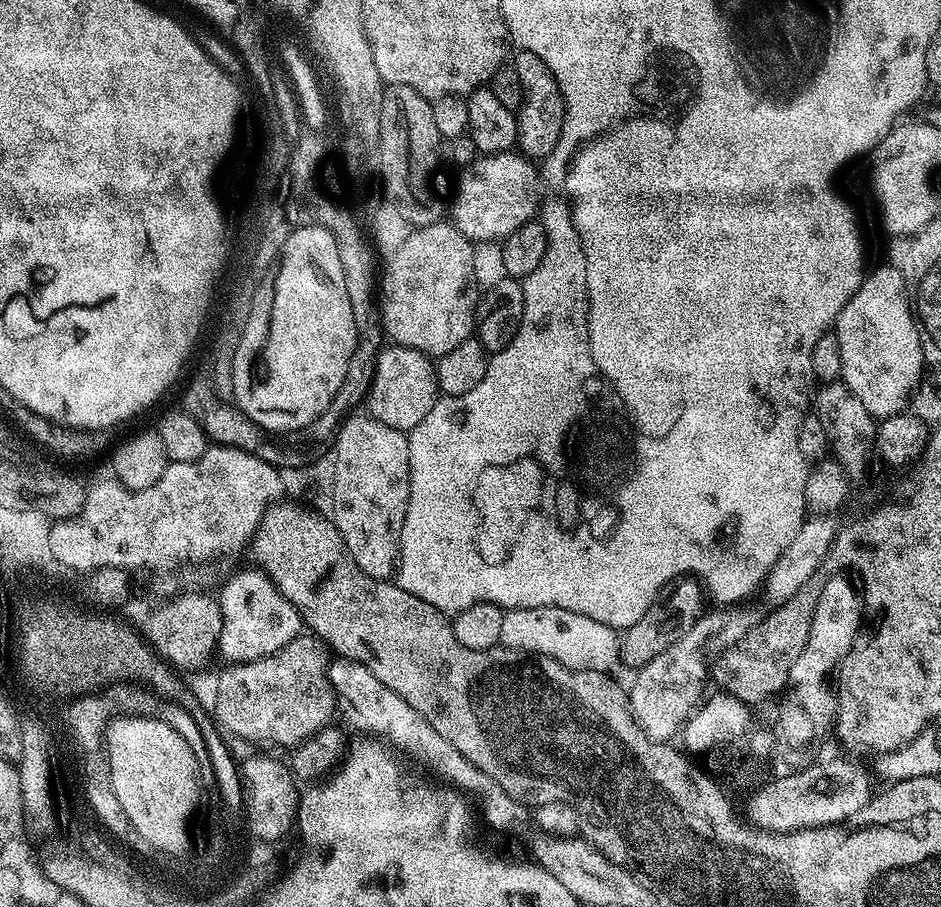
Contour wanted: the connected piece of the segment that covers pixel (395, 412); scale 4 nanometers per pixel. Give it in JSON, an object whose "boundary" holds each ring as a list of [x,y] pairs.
{"boundary":[[[392,344],[376,360],[376,373],[368,384],[366,412],[378,422],[386,426],[394,426],[394,430],[407,434],[414,426],[418,426],[418,422],[422,422],[422,418],[426,418],[426,414],[430,414],[430,406],[434,406],[437,398],[436,370],[433,361],[423,352],[404,348],[400,344]]]}

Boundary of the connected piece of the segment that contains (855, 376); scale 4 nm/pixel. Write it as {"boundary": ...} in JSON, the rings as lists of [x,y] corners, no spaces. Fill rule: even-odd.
{"boundary":[[[891,266],[876,268],[865,275],[856,293],[846,302],[836,319],[834,331],[838,338],[838,346],[842,346],[842,383],[846,385],[866,406],[866,410],[873,418],[885,416],[899,416],[905,411],[912,391],[920,384],[920,375],[925,375],[924,351],[920,341],[920,325],[912,311],[912,302],[908,298],[908,291],[904,285],[902,274]]]}

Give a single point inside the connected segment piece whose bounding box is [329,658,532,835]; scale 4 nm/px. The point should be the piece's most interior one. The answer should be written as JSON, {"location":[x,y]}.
{"location":[368,705]}

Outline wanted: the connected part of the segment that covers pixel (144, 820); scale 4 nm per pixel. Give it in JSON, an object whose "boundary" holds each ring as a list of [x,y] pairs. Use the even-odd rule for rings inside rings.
{"boundary":[[[124,714],[113,719],[103,732],[103,751],[109,762],[114,794],[122,802],[134,830],[161,854],[180,852],[188,844],[188,819],[196,808],[196,795],[200,792],[196,785],[196,756],[166,721],[151,718],[148,714]]]}

